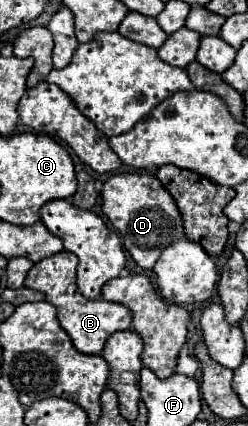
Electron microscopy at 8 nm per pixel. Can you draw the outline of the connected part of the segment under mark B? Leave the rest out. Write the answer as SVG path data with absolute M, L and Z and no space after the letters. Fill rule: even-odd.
M61 251L57 255L51 255L51 257L35 263L25 279L25 285L29 289L43 291L47 301L57 307L59 323L67 331L67 335L71 337L77 351L101 353L109 335L113 335L115 331L131 329L133 315L125 305L119 305L119 303L111 303L105 299L93 299L93 301L85 299L75 285L75 271L77 271L77 255Z

